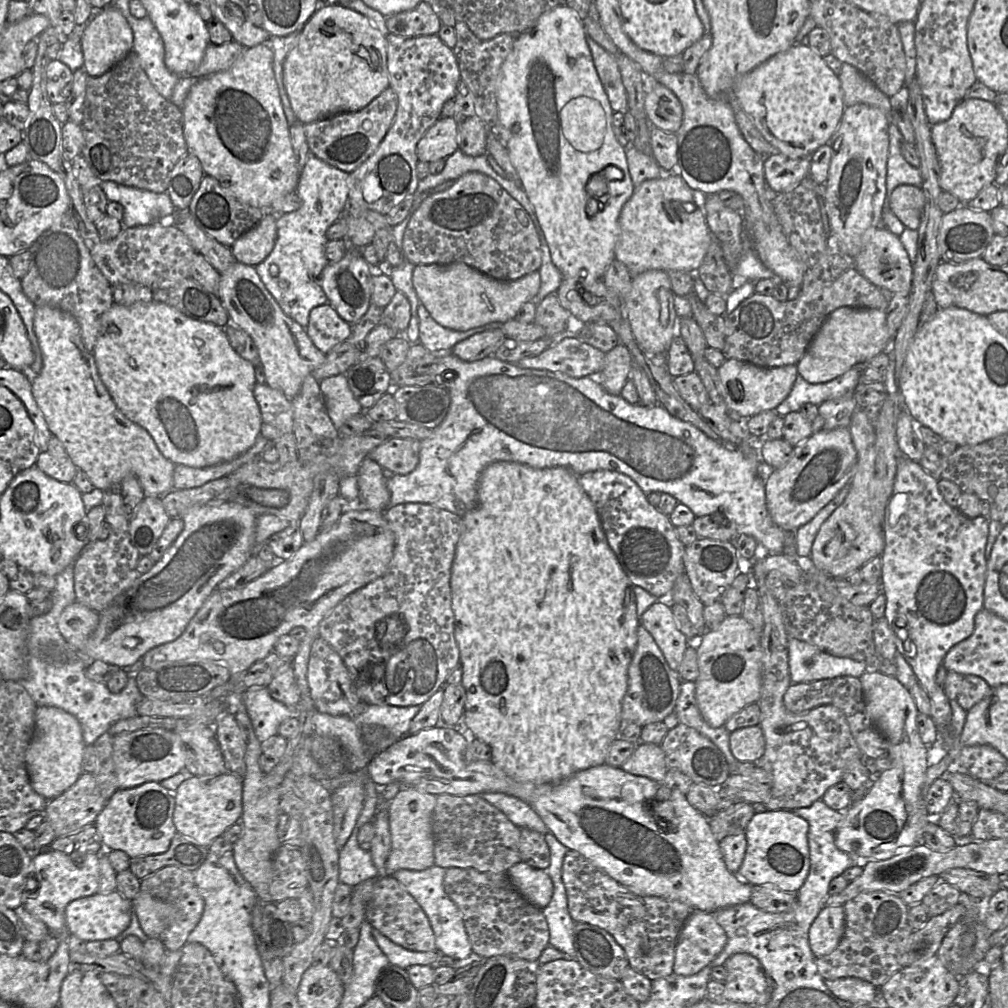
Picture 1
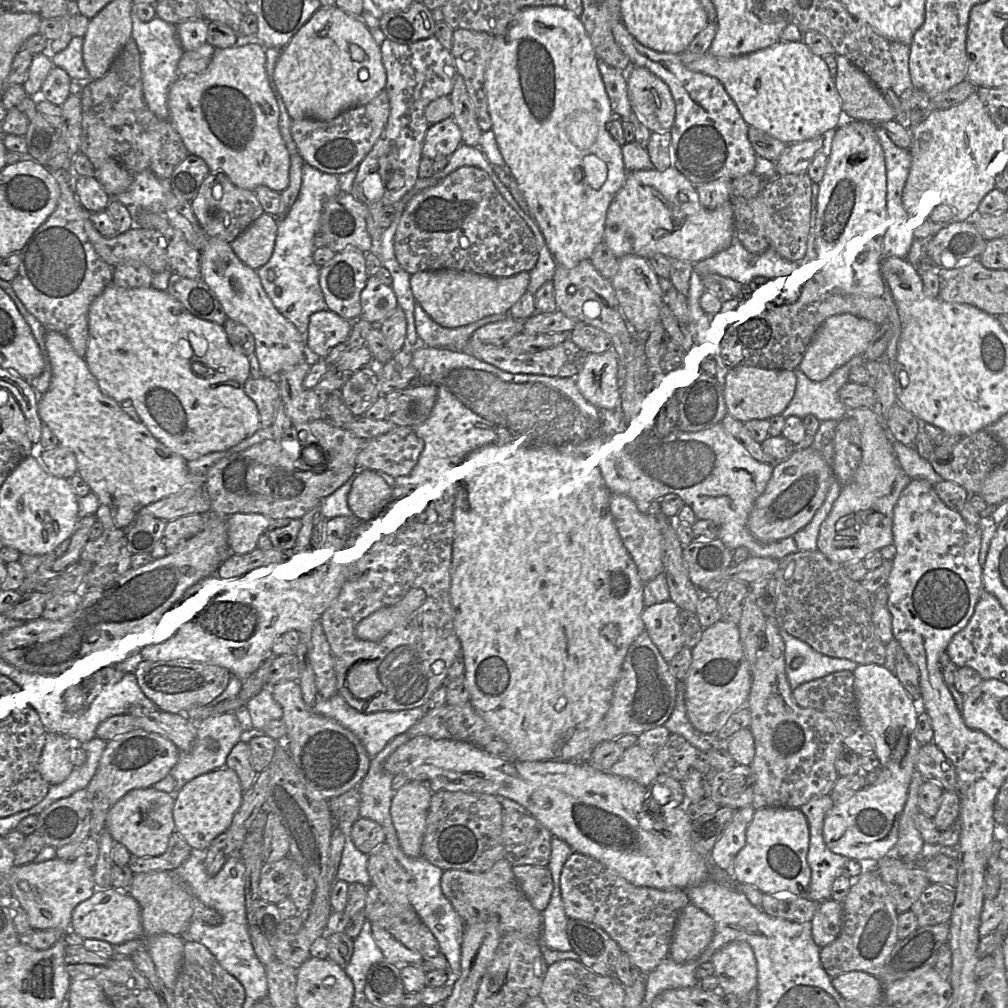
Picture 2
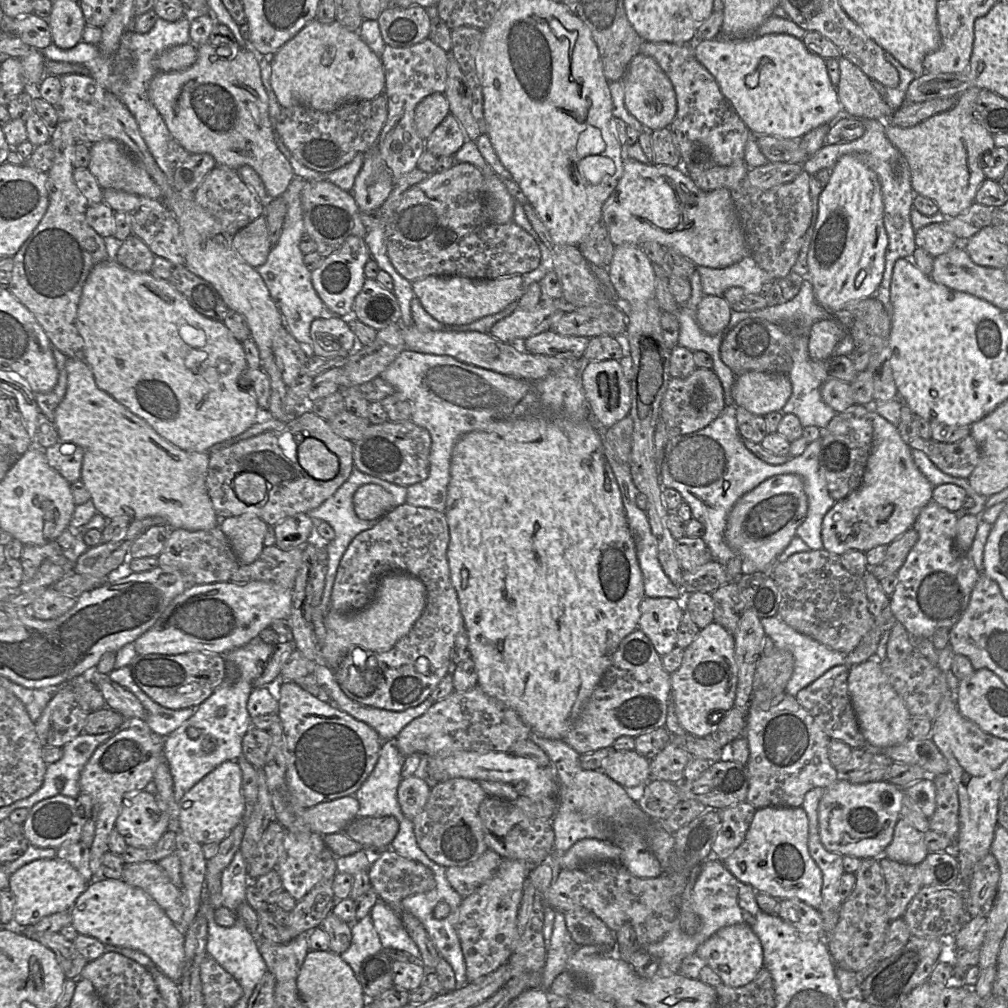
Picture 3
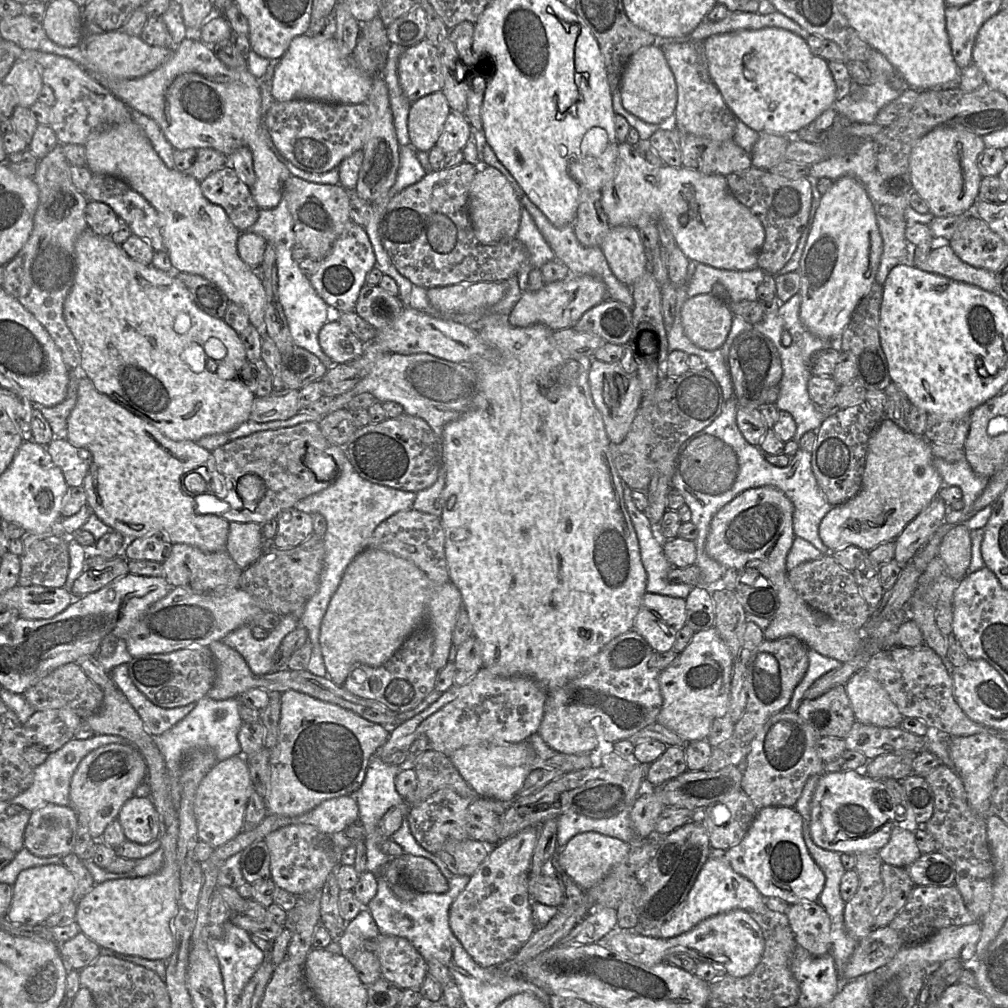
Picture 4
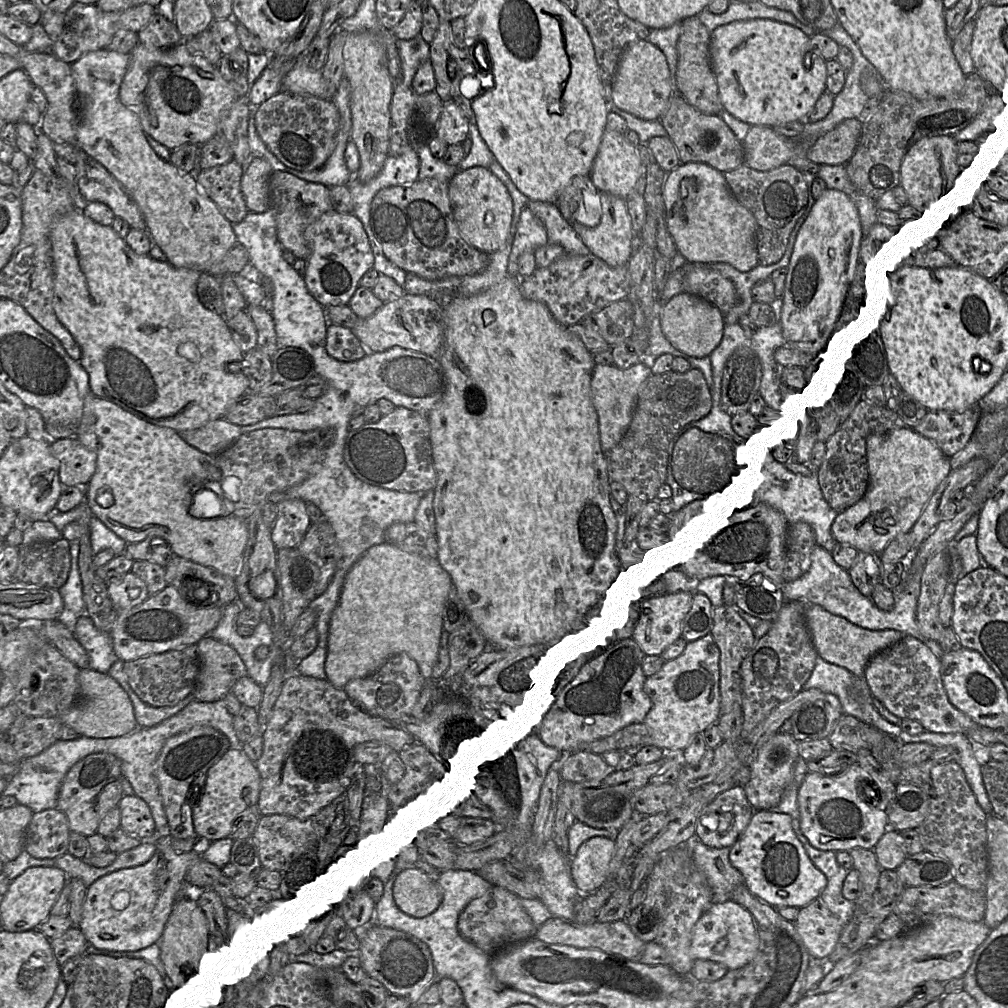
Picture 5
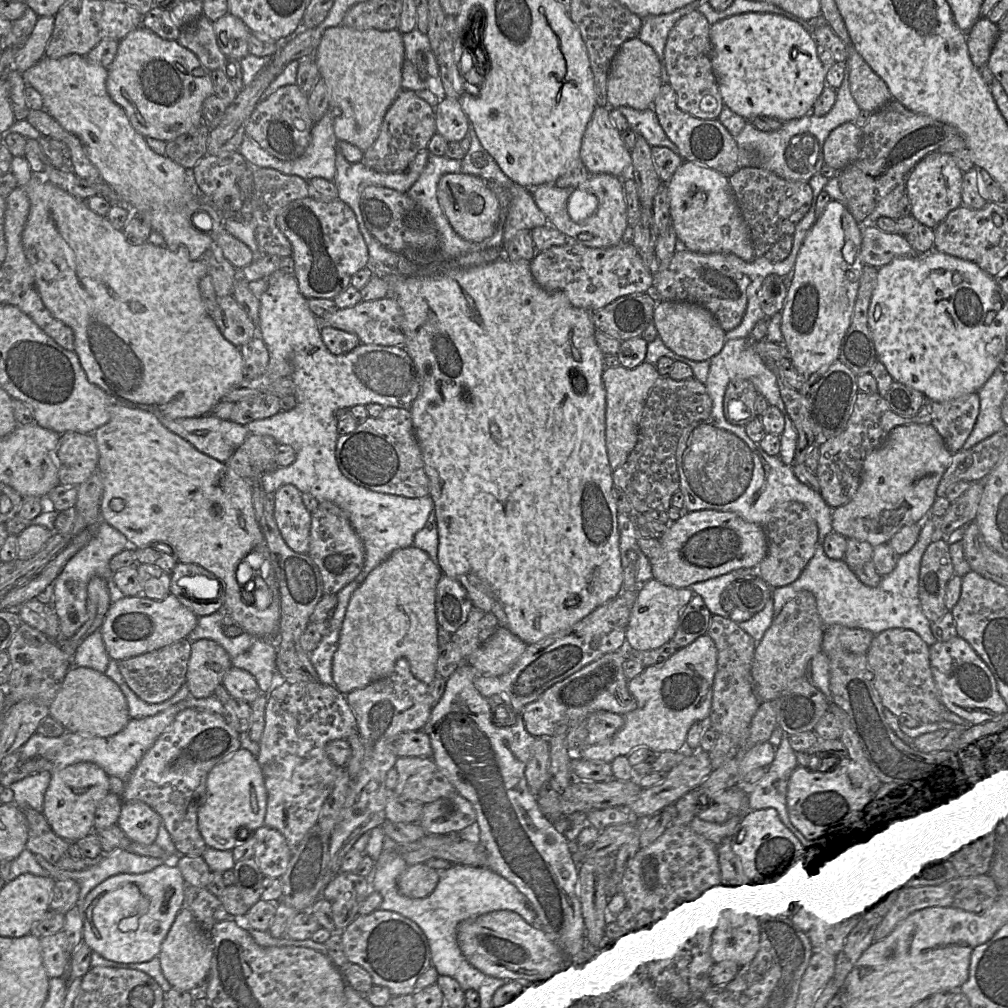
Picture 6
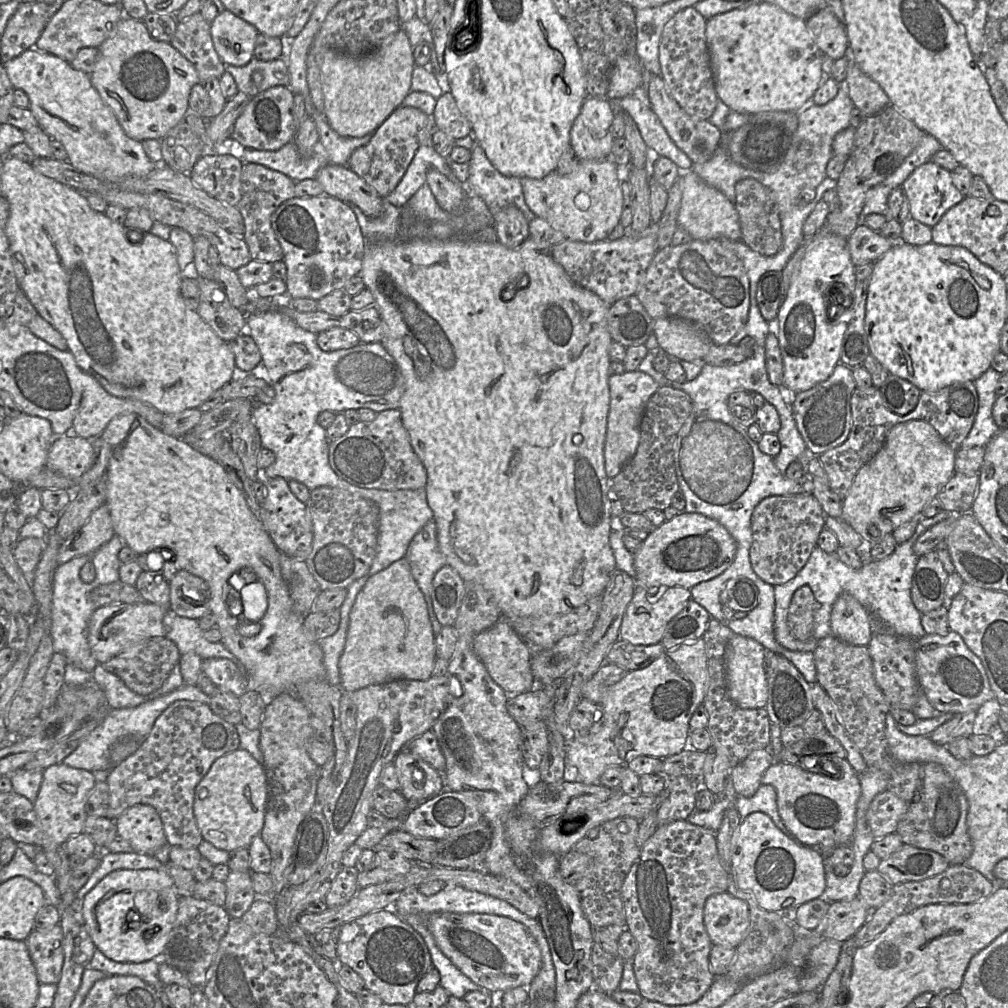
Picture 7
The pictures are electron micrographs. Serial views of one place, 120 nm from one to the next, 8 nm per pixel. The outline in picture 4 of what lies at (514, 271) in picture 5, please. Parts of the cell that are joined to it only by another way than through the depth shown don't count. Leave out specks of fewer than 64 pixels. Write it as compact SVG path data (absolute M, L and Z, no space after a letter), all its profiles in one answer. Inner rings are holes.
M522 206L519 228L515 235L527 250L527 258L519 271L514 275L519 289L527 290L529 272L534 268L541 268L546 262L555 259L553 249L547 243L529 212Z

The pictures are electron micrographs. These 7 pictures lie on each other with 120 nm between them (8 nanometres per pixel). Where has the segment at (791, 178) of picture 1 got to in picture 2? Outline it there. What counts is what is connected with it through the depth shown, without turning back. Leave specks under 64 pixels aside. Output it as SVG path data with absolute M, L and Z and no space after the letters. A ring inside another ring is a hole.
M824 137L787 145L775 162L778 175L799 175L807 173L816 154L824 146Z

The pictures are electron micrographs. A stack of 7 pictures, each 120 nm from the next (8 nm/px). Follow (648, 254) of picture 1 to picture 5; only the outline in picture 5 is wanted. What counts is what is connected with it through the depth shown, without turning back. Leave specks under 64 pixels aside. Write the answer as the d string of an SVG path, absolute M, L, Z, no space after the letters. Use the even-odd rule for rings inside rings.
M606 129L590 172L593 184L601 191L626 199L635 190L643 195L646 184L645 176L646 166L638 155L637 147L629 142L624 134ZM681 163L666 175L663 197L666 222L680 252L688 262L725 262L749 272L760 260L757 250L757 221L733 195L724 173L706 163Z

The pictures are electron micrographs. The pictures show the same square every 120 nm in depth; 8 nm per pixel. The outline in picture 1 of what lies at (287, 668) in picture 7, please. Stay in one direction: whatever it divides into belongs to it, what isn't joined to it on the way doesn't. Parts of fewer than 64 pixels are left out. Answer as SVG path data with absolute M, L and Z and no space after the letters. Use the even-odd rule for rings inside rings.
M37 306L34 329L42 353L43 367L31 380L32 393L51 434L63 444L73 464L86 473L94 488L101 491L119 489L127 475L133 475L138 479L144 496L147 497L161 498L173 490L175 464L161 454L144 428L129 420L119 410L99 377L93 354L82 342L81 329L76 319L57 308Z

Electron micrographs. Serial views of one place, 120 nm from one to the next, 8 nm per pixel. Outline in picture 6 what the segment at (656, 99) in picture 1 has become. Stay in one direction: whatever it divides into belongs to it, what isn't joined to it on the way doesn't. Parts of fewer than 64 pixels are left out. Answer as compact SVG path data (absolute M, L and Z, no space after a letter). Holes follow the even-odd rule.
M639 38L627 40L611 63L607 81L608 105L611 108L628 106L636 110L653 108L662 84L661 65L654 49Z

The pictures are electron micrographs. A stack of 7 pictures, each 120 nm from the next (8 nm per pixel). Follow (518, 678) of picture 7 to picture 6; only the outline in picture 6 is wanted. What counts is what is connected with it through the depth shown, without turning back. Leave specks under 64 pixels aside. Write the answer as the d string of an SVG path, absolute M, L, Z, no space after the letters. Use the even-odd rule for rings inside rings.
M498 626L494 634L469 656L467 662L478 674L502 676L510 671L527 646L510 630Z

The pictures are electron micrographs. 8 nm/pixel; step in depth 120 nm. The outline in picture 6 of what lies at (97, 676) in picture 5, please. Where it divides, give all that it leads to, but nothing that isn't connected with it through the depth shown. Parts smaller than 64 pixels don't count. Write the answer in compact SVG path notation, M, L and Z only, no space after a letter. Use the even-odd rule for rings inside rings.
M72 666L69 669L49 710L50 715L67 731L83 736L115 735L123 730L131 719L120 687L105 673L81 666Z

